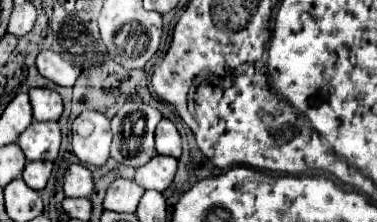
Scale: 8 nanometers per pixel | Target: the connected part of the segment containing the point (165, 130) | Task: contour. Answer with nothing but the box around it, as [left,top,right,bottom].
[156,118,182,158]

